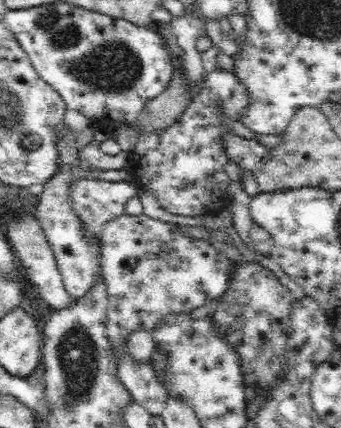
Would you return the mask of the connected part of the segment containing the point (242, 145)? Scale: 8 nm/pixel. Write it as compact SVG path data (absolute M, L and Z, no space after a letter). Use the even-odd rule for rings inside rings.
M233 133L224 136L223 144L225 144L227 158L241 166L243 171L247 170L251 173L261 165L261 160L268 153L268 147L255 139L246 139Z

